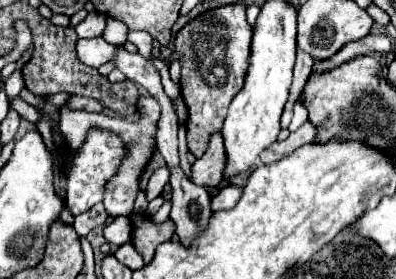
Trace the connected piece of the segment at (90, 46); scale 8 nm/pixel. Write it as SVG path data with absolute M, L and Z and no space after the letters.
M103 37L97 39L79 39L77 43L77 55L79 59L89 67L101 67L109 61L113 61L113 51L117 51L115 45L107 43Z

